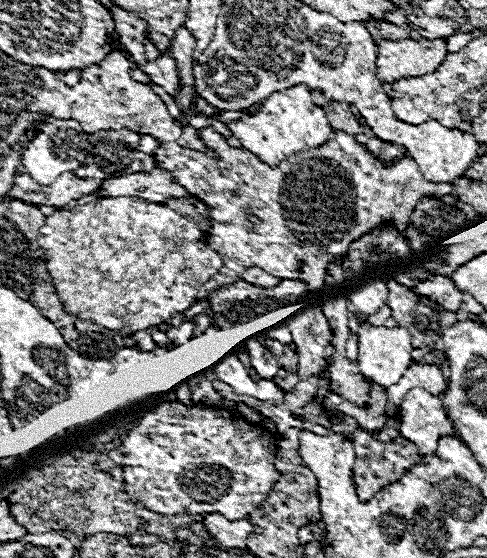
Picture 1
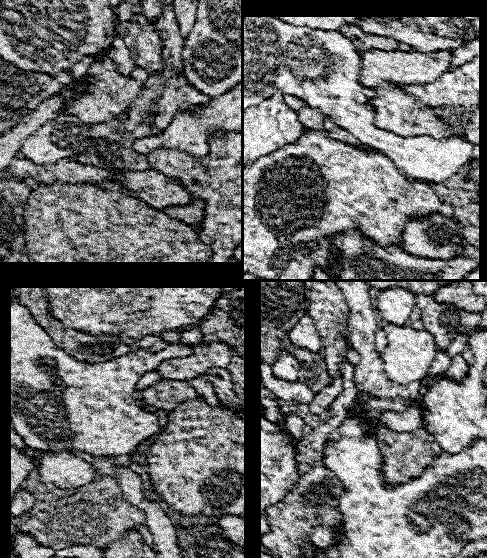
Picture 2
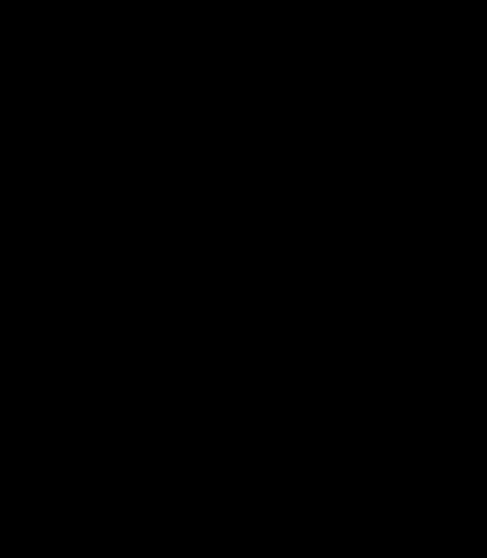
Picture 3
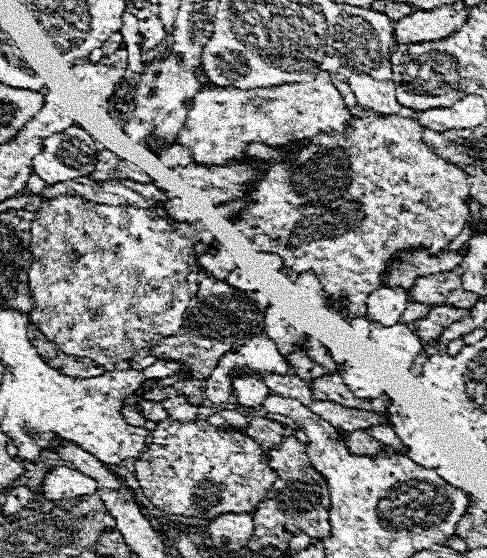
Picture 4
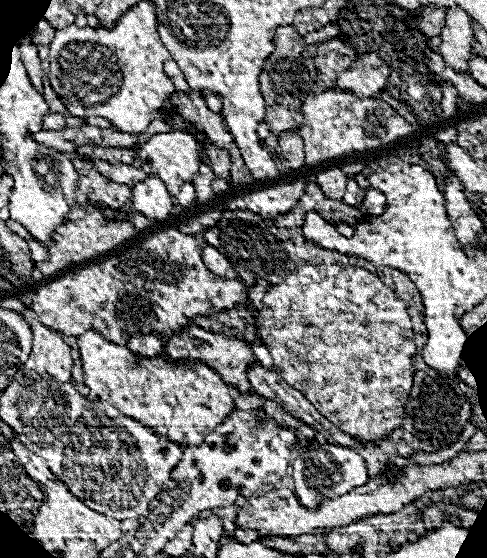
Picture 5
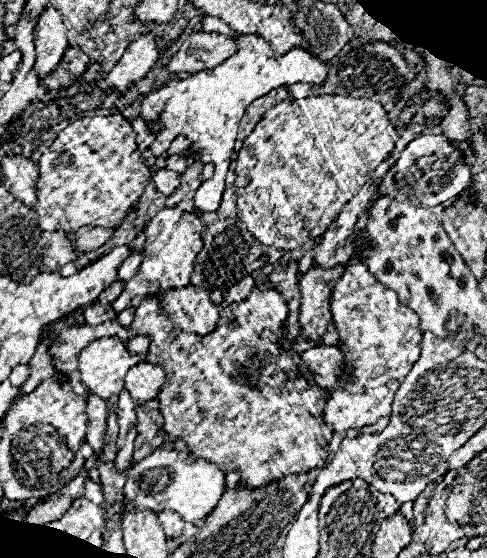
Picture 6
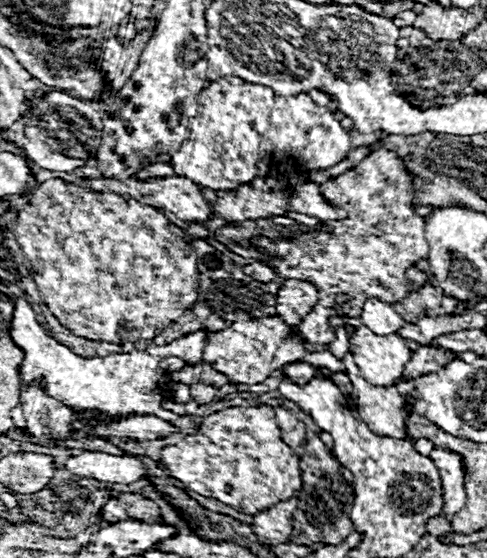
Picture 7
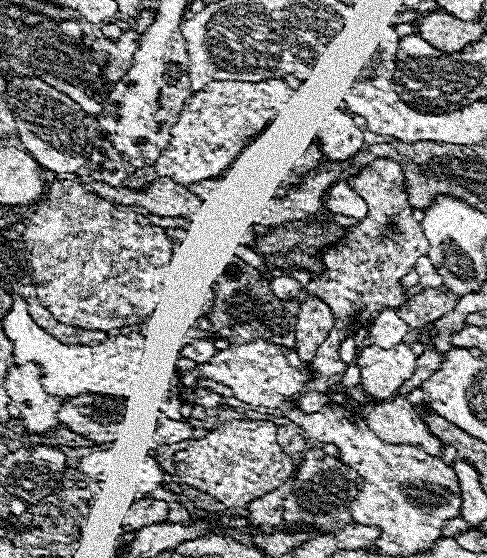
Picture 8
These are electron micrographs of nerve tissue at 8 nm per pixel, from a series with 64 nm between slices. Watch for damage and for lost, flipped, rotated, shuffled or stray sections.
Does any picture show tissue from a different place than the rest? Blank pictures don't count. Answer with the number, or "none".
none

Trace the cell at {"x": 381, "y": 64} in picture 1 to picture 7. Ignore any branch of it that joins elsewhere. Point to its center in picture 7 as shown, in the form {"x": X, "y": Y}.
{"x": 441, "y": 23}

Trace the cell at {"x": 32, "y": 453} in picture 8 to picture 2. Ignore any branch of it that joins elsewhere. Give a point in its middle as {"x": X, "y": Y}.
{"x": 25, "y": 501}

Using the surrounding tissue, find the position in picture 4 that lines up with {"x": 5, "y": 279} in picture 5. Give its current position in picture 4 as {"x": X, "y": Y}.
{"x": 477, "y": 157}

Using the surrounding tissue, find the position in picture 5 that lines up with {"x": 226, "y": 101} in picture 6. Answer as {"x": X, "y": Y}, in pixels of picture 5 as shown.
{"x": 413, "y": 253}

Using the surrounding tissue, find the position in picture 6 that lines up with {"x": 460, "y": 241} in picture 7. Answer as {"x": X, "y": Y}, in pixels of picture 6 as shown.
{"x": 194, "y": 486}

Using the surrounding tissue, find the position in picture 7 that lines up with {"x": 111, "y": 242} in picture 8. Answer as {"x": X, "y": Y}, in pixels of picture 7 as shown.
{"x": 119, "y": 246}

